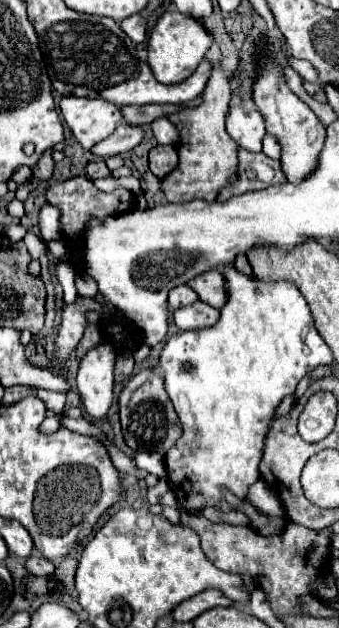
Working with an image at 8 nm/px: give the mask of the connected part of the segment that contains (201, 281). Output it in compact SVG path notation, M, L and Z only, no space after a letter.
M218 269L194 277L188 285L198 293L204 303L214 305L216 309L222 309L222 305L226 303L226 281Z

